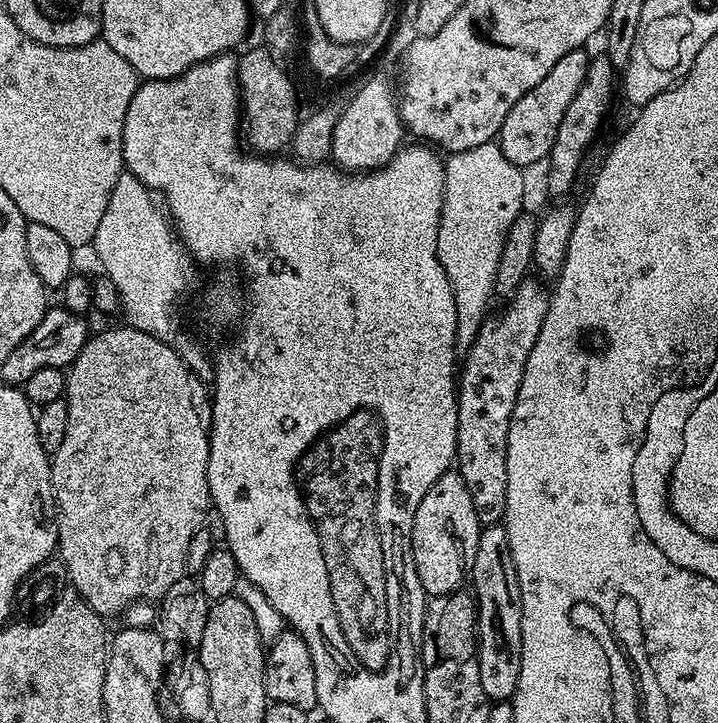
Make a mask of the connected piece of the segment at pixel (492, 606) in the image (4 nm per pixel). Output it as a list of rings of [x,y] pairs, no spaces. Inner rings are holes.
[[[503,523],[489,524],[481,527],[480,537],[478,538],[478,550],[474,554],[474,562],[470,573],[470,588],[474,593],[477,610],[476,610],[476,627],[478,629],[478,651],[480,653],[480,661],[478,662],[478,674],[482,682],[482,690],[488,695],[489,701],[492,702],[508,702],[511,701],[512,695],[516,692],[518,686],[518,674],[522,670],[522,610],[520,609],[520,591],[518,590],[518,578],[516,577],[516,567],[514,566],[514,558],[510,554],[510,538],[506,534]]]

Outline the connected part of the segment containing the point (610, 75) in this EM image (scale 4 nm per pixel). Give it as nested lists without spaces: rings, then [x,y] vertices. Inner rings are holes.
[[[593,55],[588,61],[586,78],[574,94],[574,102],[566,109],[562,117],[562,126],[558,126],[558,138],[554,138],[552,151],[546,157],[548,164],[548,188],[556,196],[564,196],[576,184],[580,176],[580,167],[584,164],[584,155],[588,147],[596,140],[608,111],[612,108],[612,99],[618,96],[618,72],[612,68],[607,55]]]

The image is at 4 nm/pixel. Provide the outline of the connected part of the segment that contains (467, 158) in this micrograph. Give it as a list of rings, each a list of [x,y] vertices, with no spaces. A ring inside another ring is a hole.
[[[496,142],[453,152],[444,160],[444,201],[438,226],[438,262],[442,262],[442,270],[446,270],[446,278],[450,278],[450,286],[454,290],[456,343],[461,349],[466,350],[471,346],[489,315],[488,303],[494,299],[495,276],[502,257],[504,235],[508,233],[508,227],[514,222],[514,218],[518,218],[526,208],[524,175],[517,164],[510,162],[510,158],[502,154],[500,145]]]

